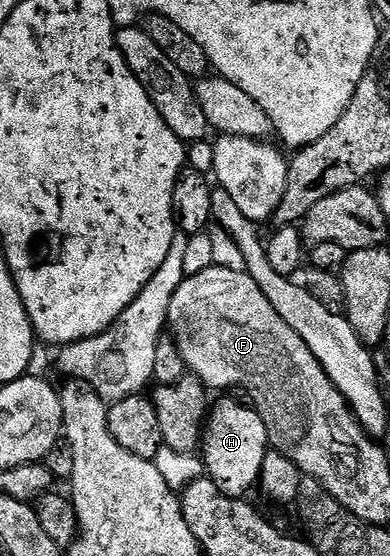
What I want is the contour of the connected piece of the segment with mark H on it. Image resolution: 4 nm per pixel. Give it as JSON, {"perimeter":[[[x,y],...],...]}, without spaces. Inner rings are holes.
{"perimeter":[[[222,399],[215,407],[213,404],[204,424],[200,444],[200,456],[206,466],[205,474],[214,482],[218,492],[233,499],[246,499],[249,491],[259,486],[264,457],[270,447],[264,421],[253,406],[243,403]]]}

